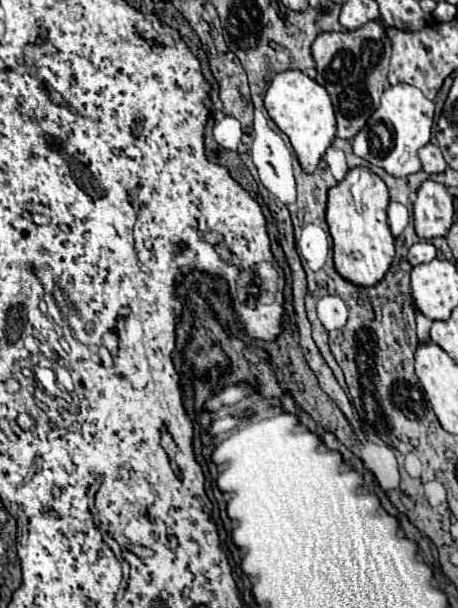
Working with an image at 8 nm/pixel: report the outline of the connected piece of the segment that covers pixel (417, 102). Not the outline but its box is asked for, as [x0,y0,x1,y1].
[352,84,434,178]

